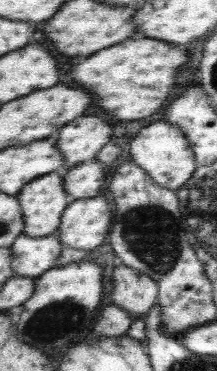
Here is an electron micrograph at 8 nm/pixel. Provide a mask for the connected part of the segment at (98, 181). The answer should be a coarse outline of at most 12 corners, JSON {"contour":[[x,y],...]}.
{"contour":[[90,160],[63,170],[72,200],[100,194],[106,171]]}

